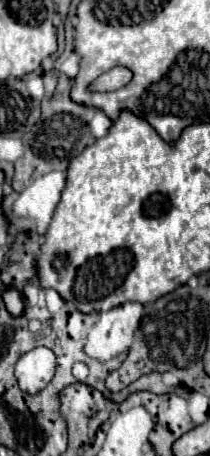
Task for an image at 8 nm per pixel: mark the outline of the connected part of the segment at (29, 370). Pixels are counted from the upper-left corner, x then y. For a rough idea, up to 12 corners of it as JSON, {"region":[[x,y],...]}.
{"region":[[50,348],[30,350],[16,364],[20,390],[38,394],[52,380]]}

